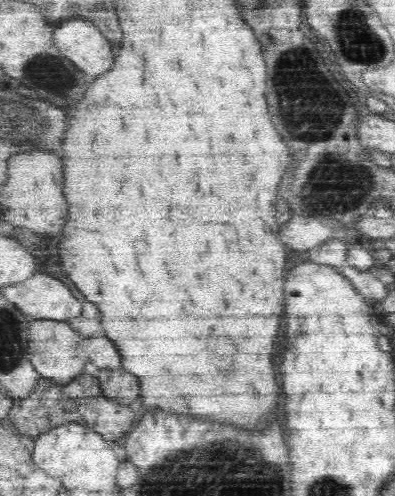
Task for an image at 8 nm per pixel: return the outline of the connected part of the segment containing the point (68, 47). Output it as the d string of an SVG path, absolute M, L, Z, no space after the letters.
M71 17L61 21L61 25L53 31L53 43L61 55L85 73L95 76L111 67L113 44L89 19Z

